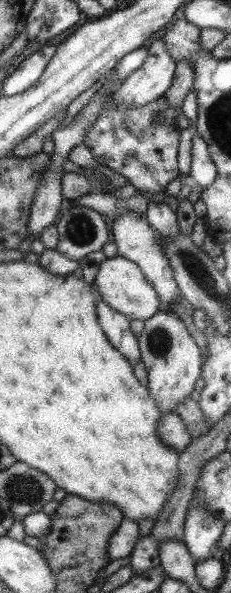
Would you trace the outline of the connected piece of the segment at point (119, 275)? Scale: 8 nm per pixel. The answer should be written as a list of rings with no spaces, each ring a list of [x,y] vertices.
[[[121,255],[107,257],[101,261],[93,280],[97,286],[103,301],[108,303],[113,310],[120,311],[129,320],[147,320],[151,318],[160,308],[159,297],[154,286],[144,277],[144,273],[136,263]]]

